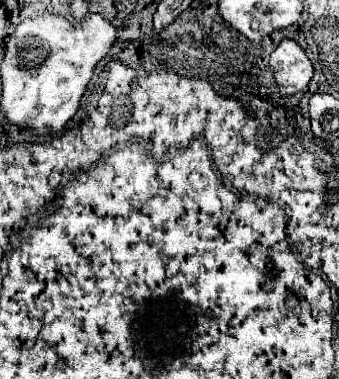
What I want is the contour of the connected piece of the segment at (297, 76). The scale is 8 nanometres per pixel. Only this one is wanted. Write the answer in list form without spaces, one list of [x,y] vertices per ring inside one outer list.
[[[292,39],[280,41],[280,45],[270,55],[270,67],[282,95],[294,95],[298,91],[304,91],[314,73],[304,49]]]

